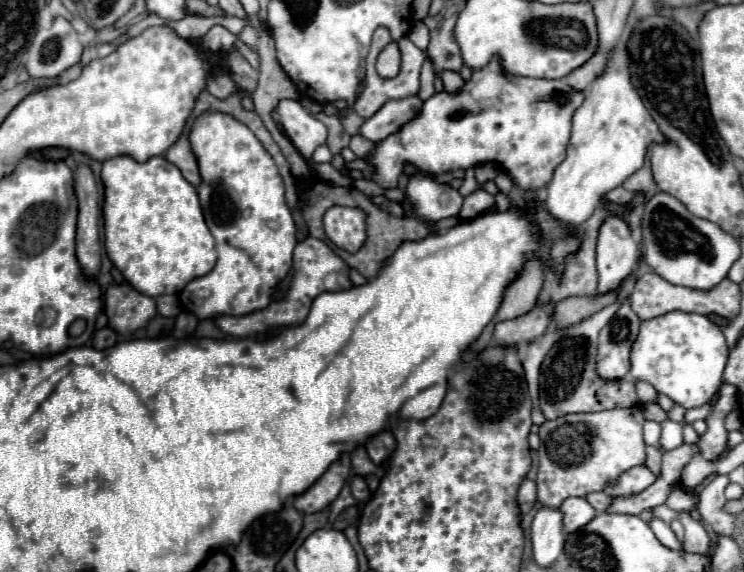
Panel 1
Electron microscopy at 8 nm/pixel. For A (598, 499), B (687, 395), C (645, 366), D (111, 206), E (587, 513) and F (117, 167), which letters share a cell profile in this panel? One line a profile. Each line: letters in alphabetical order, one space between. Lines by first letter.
A
B C
D F
E

